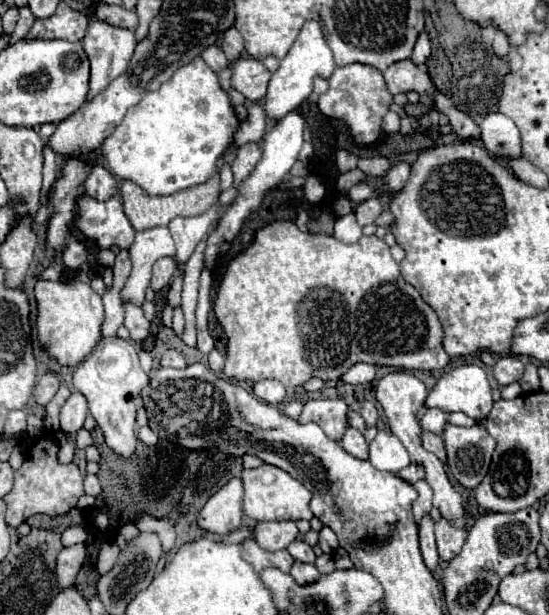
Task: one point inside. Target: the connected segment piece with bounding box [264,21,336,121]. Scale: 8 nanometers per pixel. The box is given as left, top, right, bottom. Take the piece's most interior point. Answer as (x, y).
(310, 55)

